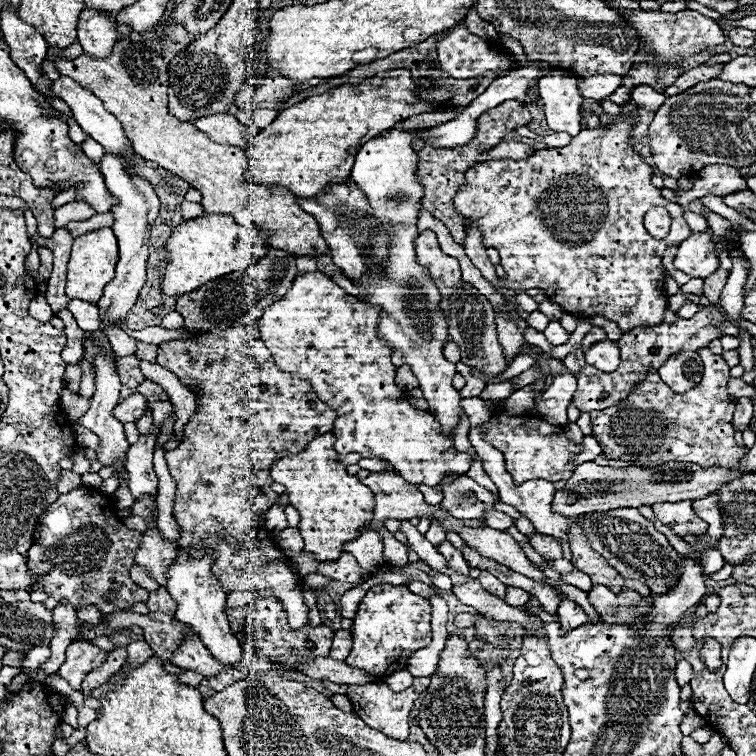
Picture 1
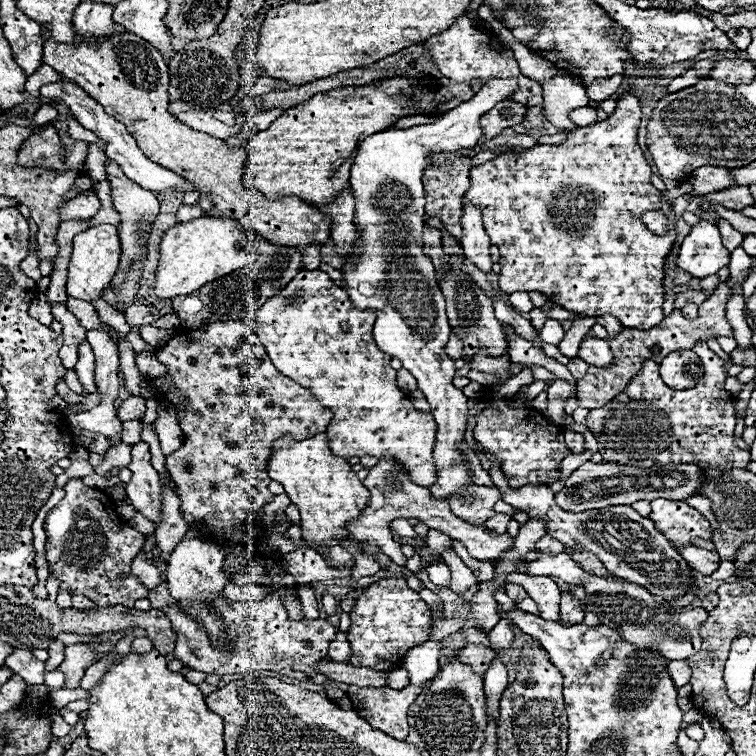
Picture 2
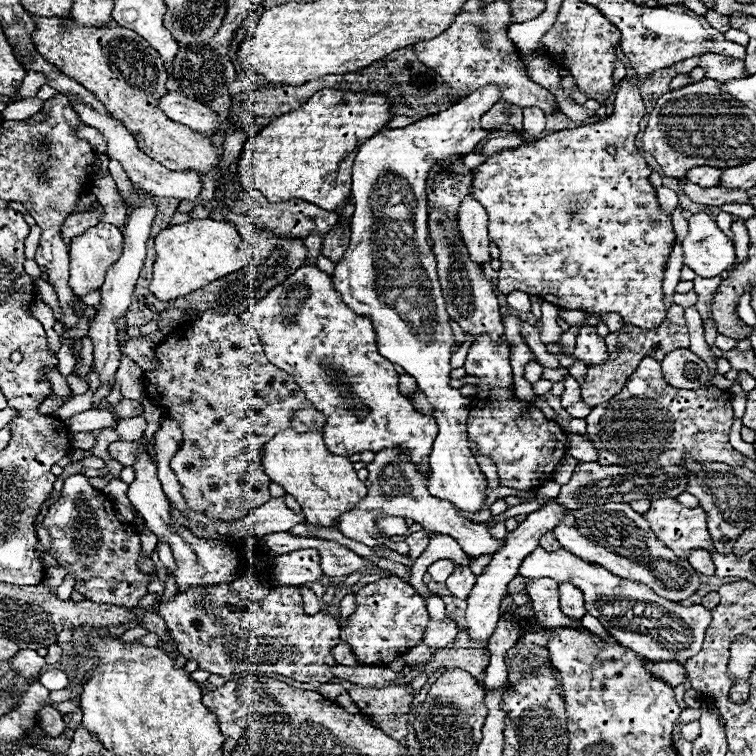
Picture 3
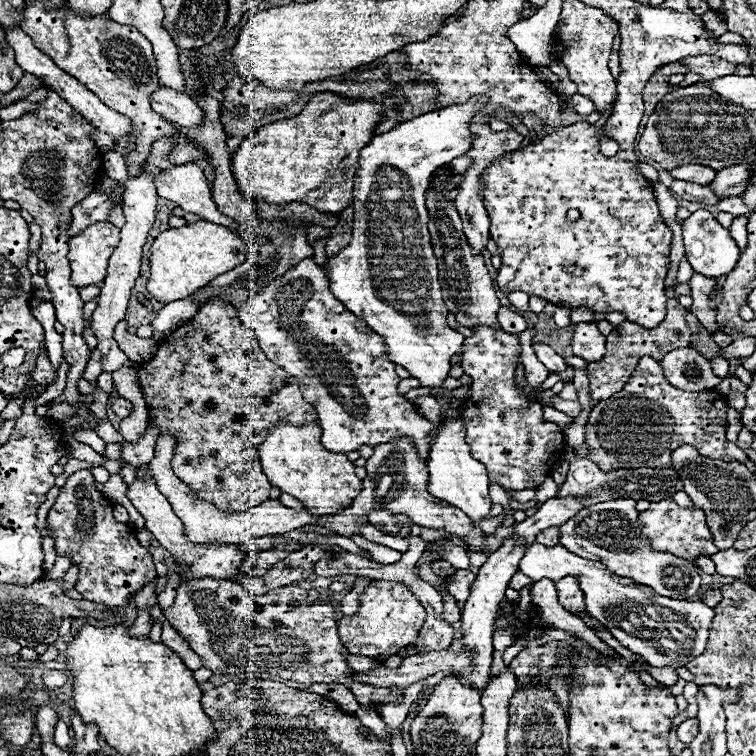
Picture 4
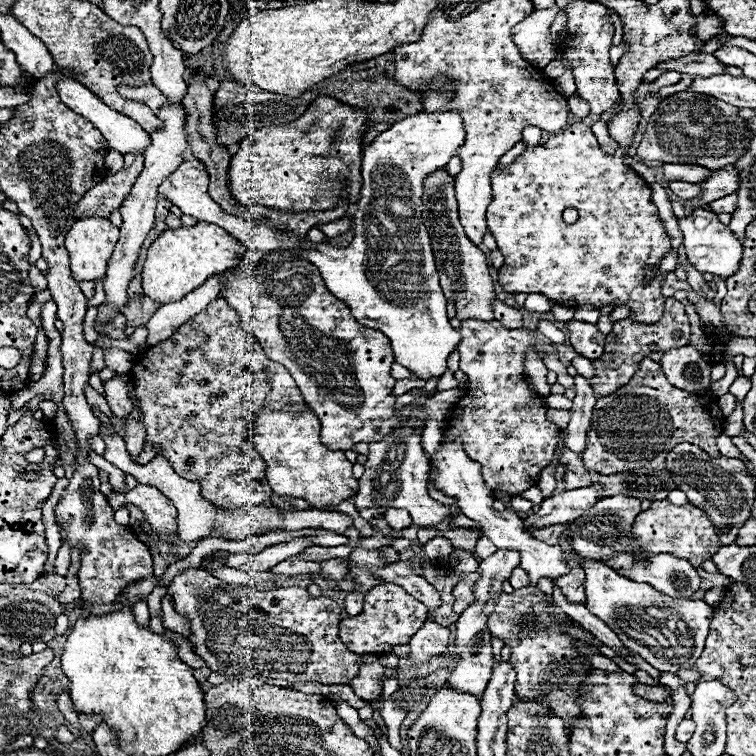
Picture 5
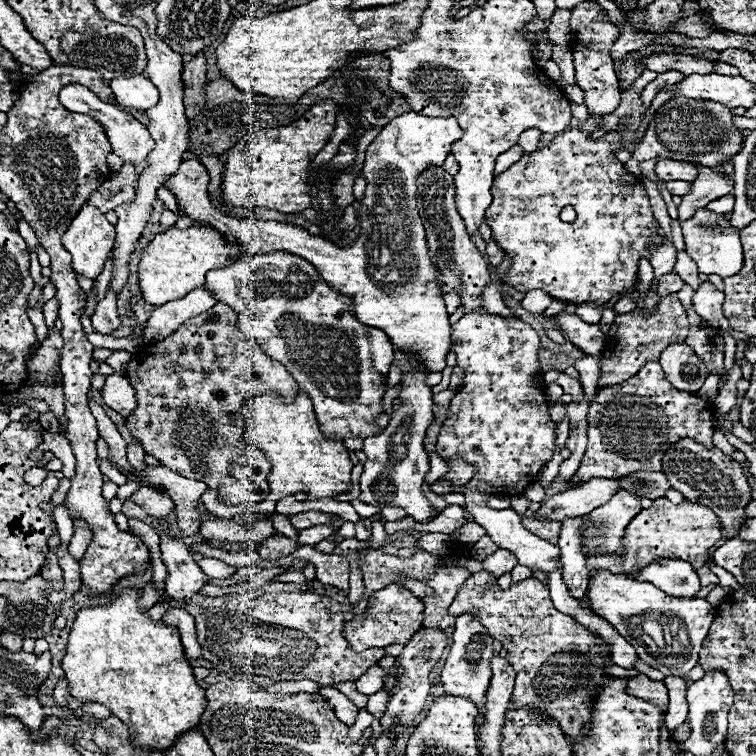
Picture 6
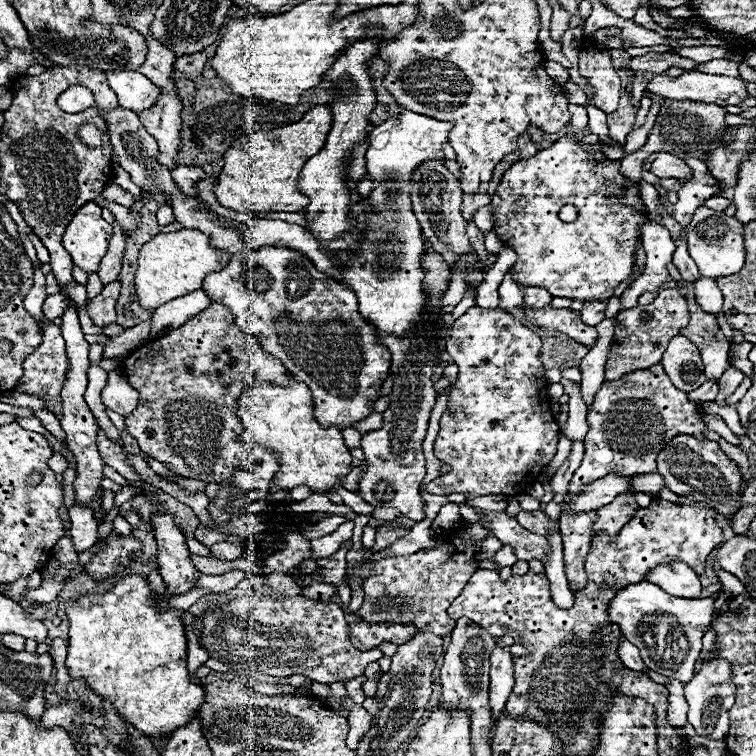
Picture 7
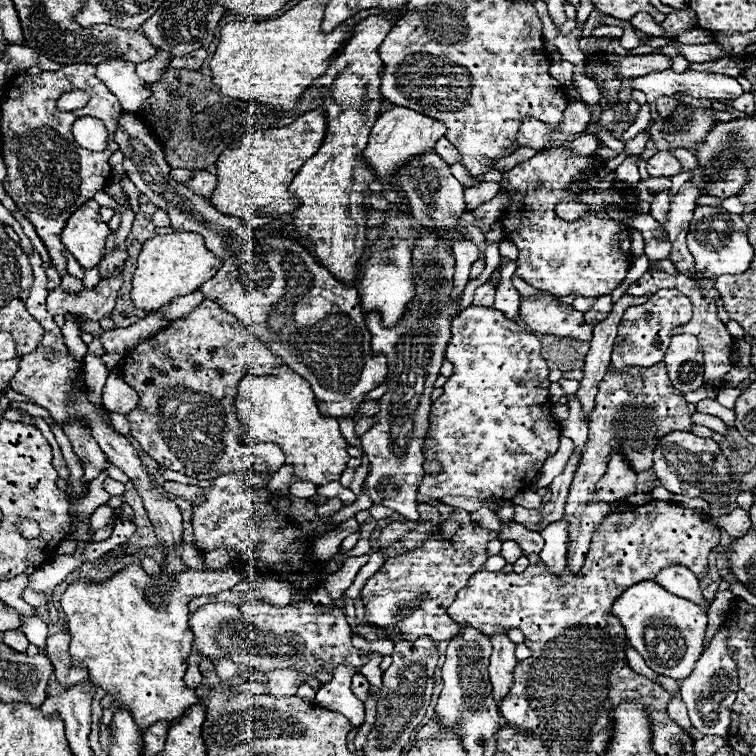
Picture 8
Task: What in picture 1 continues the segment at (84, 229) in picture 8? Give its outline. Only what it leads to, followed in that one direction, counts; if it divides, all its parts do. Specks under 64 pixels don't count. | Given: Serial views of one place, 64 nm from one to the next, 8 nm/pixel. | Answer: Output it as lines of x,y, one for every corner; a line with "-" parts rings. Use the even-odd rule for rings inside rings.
100,228
88,234
82,234
72,244
72,256
68,260
66,276
66,294
74,300
84,300
96,304
102,298
102,288
114,278
114,268
118,262
118,244
112,228

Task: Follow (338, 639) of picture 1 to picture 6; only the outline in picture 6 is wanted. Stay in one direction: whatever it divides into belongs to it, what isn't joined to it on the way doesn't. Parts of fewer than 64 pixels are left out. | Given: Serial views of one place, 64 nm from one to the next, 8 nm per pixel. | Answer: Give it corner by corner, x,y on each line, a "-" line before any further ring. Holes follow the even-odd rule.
378,663
374,664
364,675
356,680
356,690
358,690
360,694
365,694
366,696
376,694
382,690
382,682
384,682
384,677
388,673
391,673
392,670
392,668
383,669
378,665

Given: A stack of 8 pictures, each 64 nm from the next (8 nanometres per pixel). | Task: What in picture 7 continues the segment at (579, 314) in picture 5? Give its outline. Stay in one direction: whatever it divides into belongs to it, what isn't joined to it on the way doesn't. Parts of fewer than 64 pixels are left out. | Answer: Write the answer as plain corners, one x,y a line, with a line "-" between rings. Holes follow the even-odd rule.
584,302
582,310
580,310
580,318
586,324
600,324
604,320
604,310
606,310
606,302

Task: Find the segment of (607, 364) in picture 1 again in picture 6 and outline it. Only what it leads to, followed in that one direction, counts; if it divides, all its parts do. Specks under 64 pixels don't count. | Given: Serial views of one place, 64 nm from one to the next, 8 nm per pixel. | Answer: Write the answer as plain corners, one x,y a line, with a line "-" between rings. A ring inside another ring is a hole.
558,314
554,322
568,334
568,340
588,356
596,356
604,350
606,336
596,324
586,324
576,314

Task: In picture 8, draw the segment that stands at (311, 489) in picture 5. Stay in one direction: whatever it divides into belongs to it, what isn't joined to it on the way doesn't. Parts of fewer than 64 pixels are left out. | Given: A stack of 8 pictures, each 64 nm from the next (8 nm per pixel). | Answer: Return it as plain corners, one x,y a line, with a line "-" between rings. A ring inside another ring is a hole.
280,366
278,374
272,378
246,376
236,396
236,408
250,438
256,442
274,442
284,450
286,464
292,464
294,468
292,482
312,482
324,486
340,480
350,454
346,452
348,444
338,430
338,422
320,416
310,384
288,366

